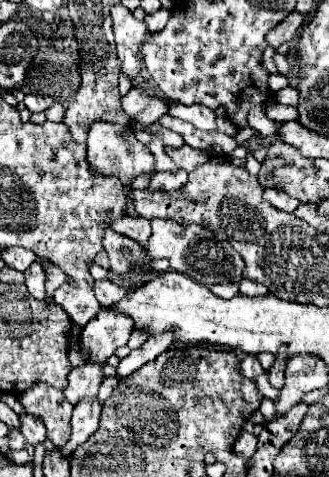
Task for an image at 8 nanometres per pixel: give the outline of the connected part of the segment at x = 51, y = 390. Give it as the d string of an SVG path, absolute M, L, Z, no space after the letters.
M35 383L29 391L19 395L25 413L39 417L47 427L47 439L55 447L63 447L69 441L69 419L73 405L61 391L47 383Z

